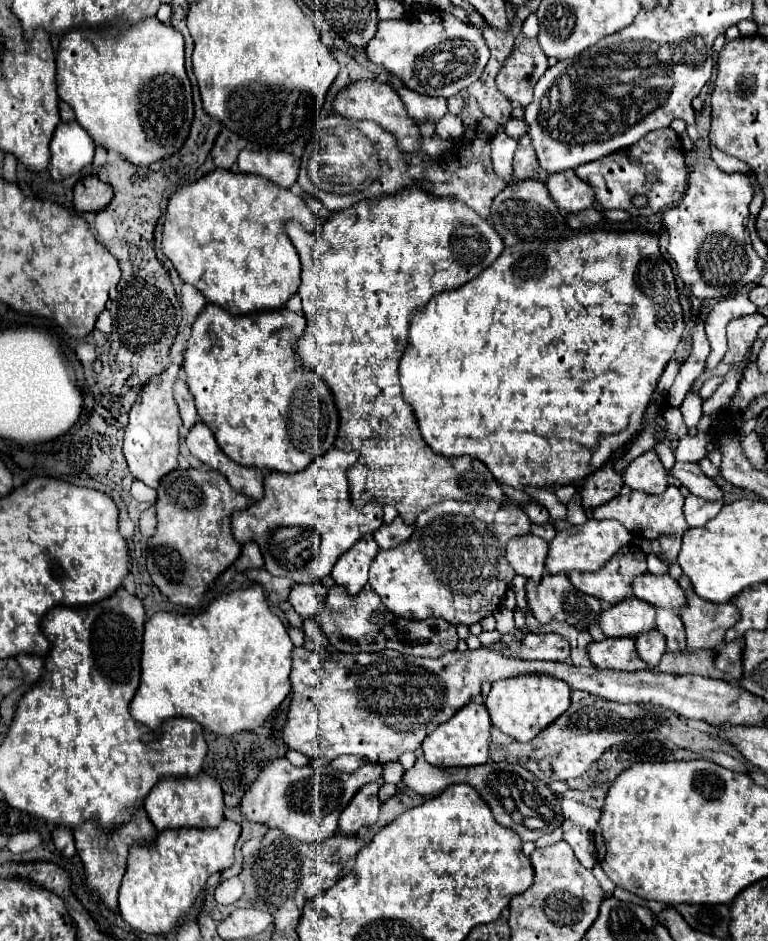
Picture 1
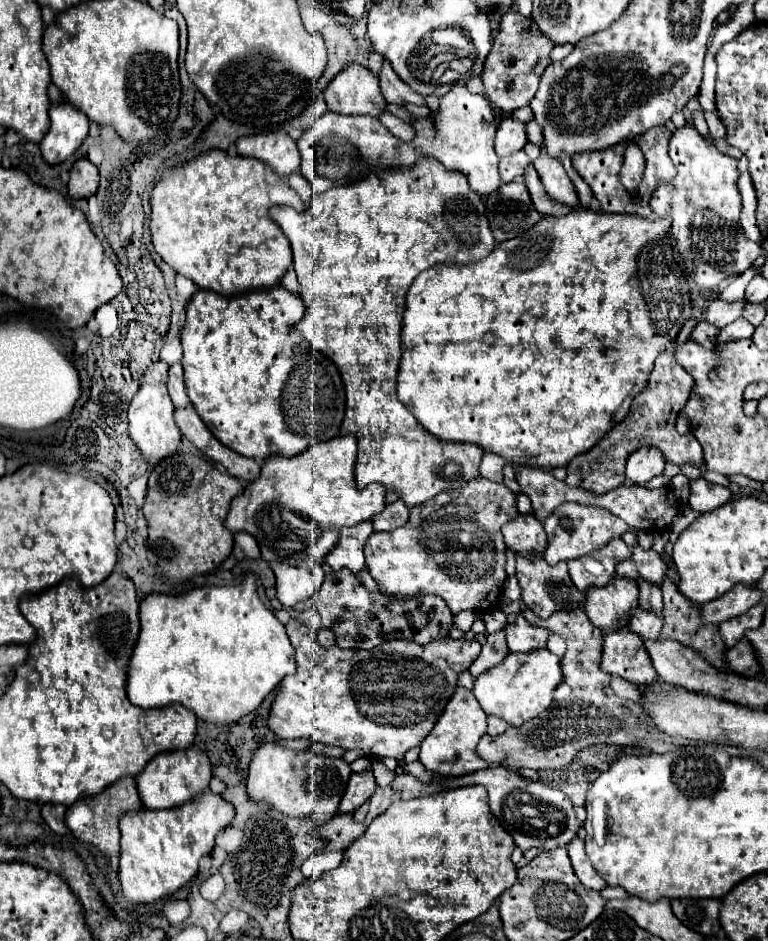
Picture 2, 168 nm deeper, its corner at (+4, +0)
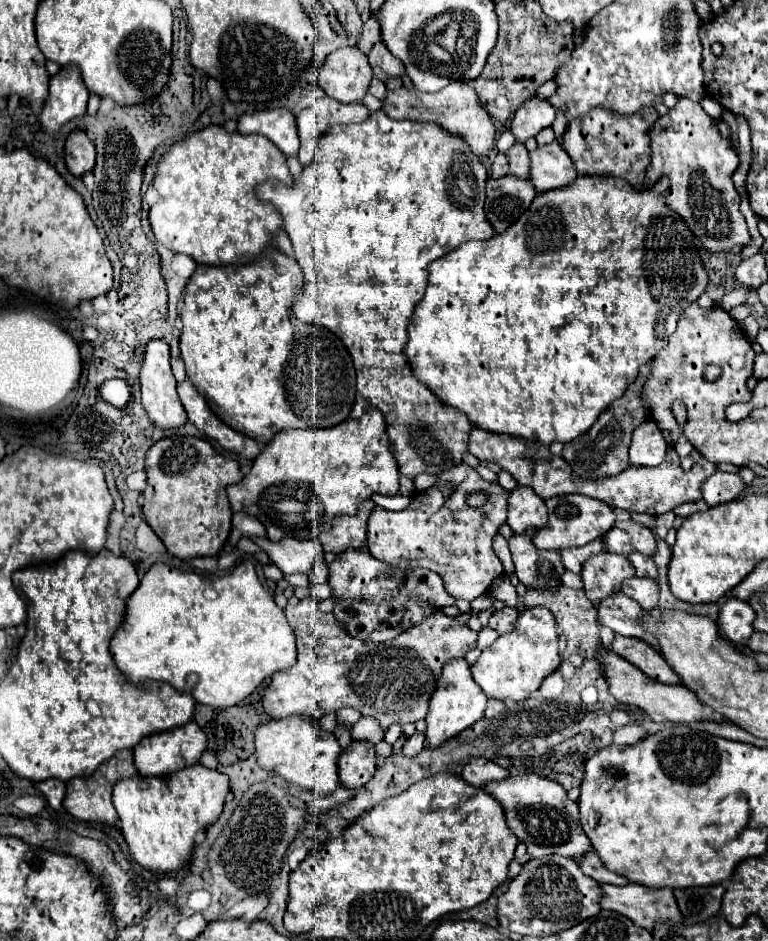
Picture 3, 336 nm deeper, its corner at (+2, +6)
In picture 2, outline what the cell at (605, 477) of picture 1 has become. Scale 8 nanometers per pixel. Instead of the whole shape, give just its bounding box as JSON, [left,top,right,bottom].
[566,353,704,495]

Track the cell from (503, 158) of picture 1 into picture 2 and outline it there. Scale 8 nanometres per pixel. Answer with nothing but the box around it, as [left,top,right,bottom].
[494,117,528,151]

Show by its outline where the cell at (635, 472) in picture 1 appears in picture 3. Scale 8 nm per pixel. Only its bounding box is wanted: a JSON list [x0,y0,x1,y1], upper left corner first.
[630,421,666,467]

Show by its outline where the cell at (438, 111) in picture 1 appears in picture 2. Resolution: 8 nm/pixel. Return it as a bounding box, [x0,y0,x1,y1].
[378,59,424,105]

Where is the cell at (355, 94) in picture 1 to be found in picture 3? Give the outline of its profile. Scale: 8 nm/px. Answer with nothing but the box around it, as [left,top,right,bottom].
[318,47,372,103]

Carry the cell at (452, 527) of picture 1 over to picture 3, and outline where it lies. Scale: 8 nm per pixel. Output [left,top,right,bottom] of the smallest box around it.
[366,465,508,601]

